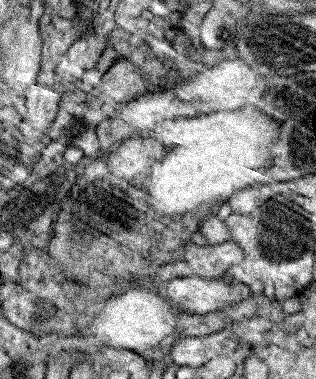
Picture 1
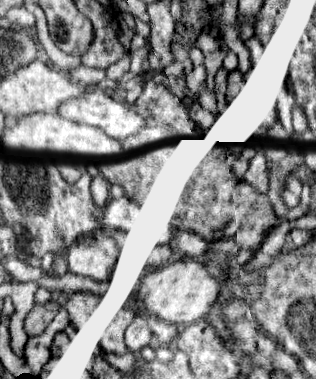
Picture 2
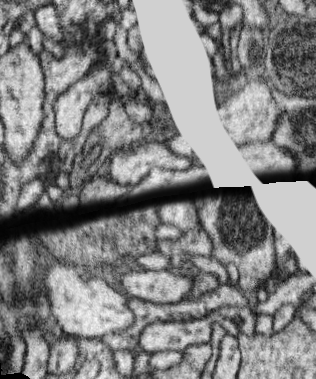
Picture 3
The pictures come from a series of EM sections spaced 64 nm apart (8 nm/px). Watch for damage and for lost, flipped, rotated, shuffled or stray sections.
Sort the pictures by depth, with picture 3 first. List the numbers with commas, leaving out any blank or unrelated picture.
3, 1, 2

